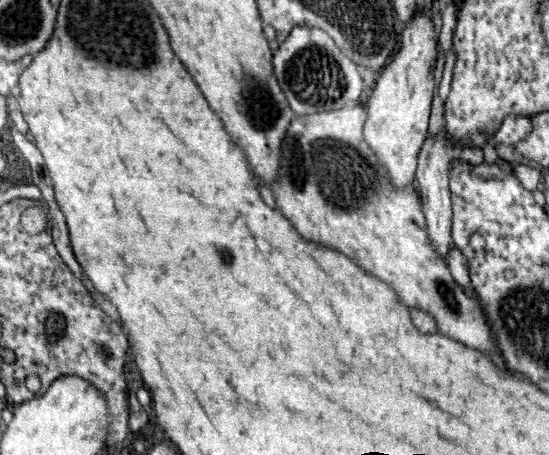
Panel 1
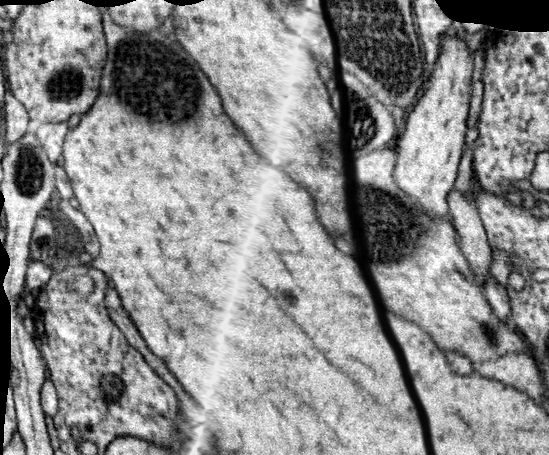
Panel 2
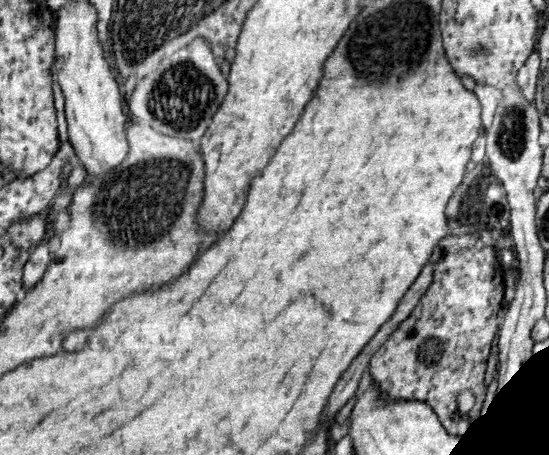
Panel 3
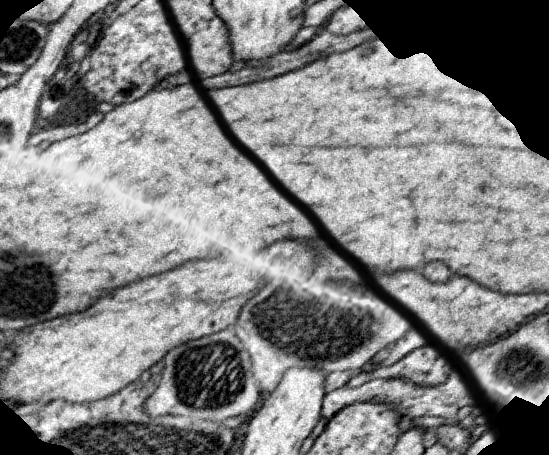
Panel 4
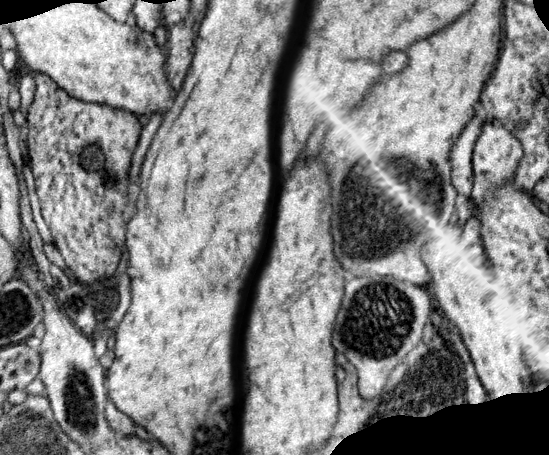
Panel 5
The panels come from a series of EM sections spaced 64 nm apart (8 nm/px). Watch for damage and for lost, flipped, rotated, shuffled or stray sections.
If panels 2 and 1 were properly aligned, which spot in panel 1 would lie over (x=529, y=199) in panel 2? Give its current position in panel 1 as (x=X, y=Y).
(x=496, y=160)

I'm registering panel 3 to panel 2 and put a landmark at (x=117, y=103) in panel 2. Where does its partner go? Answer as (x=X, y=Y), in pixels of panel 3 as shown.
(x=431, y=70)

